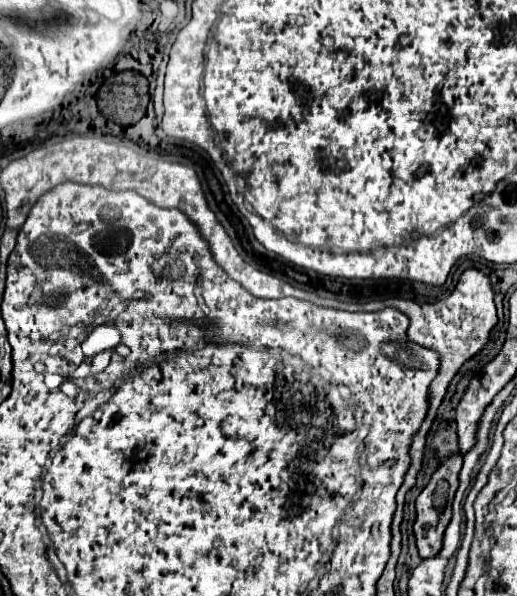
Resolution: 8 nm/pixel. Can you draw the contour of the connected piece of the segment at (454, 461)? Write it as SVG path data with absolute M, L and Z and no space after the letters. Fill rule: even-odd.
M456 451L454 455L442 459L442 463L438 465L438 469L430 477L428 485L424 487L424 491L416 499L414 535L416 535L416 543L418 543L418 551L420 551L420 557L422 559L426 555L436 555L436 551L440 551L442 533L444 533L444 527L448 525L448 519L452 515L452 495L456 493L456 487L458 487L460 463L462 463L462 453L460 451Z

